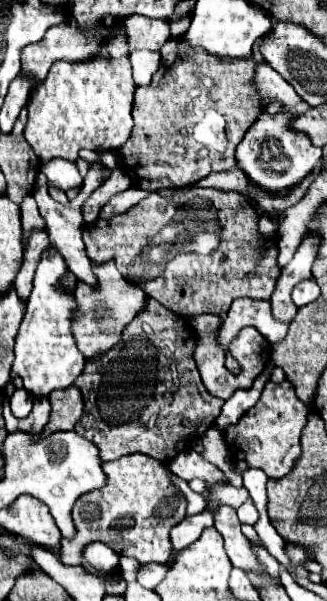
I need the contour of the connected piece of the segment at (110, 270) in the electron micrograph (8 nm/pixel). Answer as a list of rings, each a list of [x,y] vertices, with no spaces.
[[[93,263],[93,271],[99,279],[99,291],[91,291],[91,287],[83,287],[81,283],[77,283],[77,299],[83,315],[75,319],[73,331],[79,343],[79,351],[85,355],[85,359],[95,359],[121,343],[123,329],[139,315],[139,311],[145,309],[147,301],[147,295],[137,285],[125,281],[113,263],[105,263],[99,267],[95,267]]]

